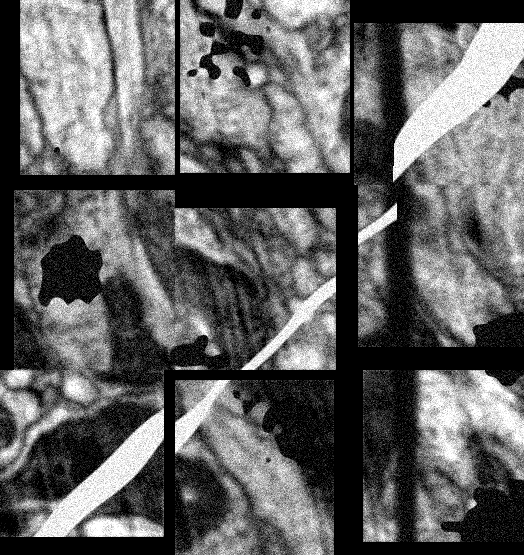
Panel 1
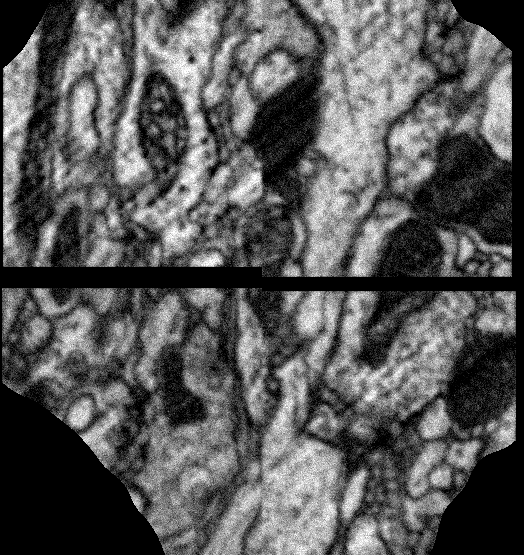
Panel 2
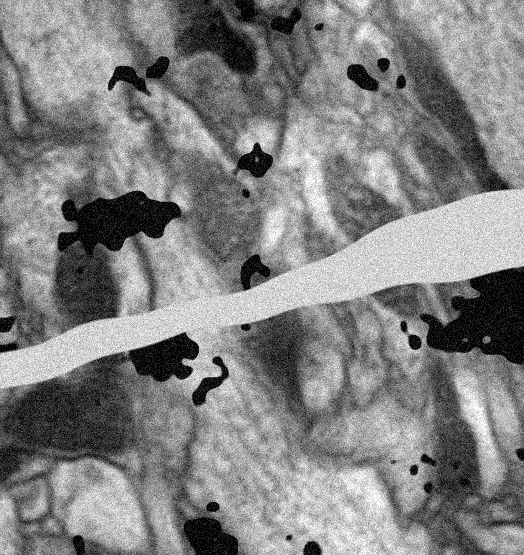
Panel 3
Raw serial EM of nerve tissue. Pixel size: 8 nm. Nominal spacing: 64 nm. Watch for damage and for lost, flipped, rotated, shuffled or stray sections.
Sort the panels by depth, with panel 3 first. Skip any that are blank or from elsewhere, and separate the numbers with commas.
3, 2, 1

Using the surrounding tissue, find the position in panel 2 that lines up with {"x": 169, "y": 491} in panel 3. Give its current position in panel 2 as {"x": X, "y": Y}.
{"x": 451, "y": 88}

